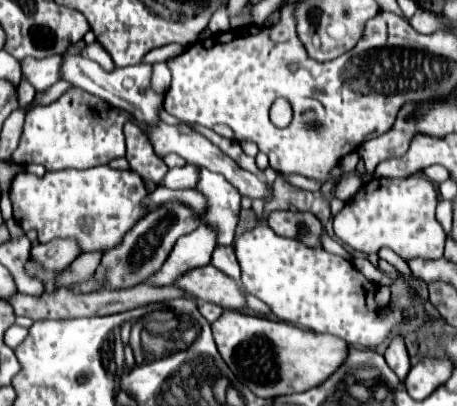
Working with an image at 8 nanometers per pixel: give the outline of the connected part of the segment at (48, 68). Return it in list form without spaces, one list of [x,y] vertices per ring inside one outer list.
[[[49,56],[49,58],[41,58],[41,60],[23,58],[21,68],[23,68],[23,74],[29,78],[29,82],[35,86],[35,90],[41,92],[59,80],[61,56]]]

